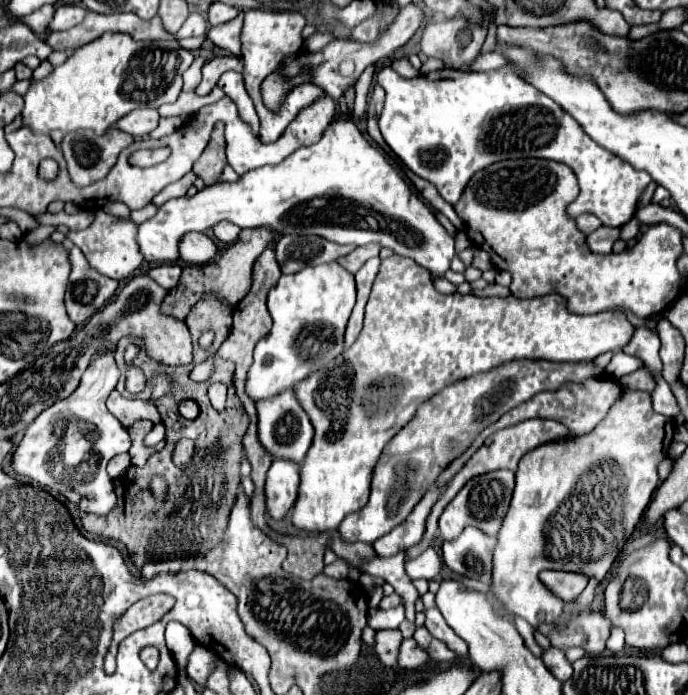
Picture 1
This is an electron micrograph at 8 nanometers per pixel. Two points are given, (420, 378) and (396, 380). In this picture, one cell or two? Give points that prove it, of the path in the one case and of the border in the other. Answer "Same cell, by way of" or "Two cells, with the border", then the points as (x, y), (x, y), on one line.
Same cell, by way of (408, 376)

